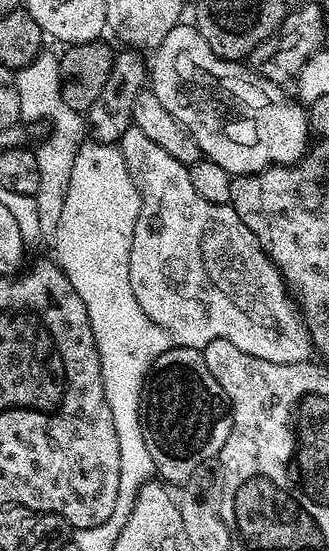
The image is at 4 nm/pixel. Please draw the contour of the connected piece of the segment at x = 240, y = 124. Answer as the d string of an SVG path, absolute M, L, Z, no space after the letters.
M179 23L164 35L148 65L148 85L165 111L194 137L201 156L212 163L220 163L231 175L259 173L271 165L297 165L311 144L306 109L291 94L290 98L283 86L264 79L249 64L217 57L193 24Z

